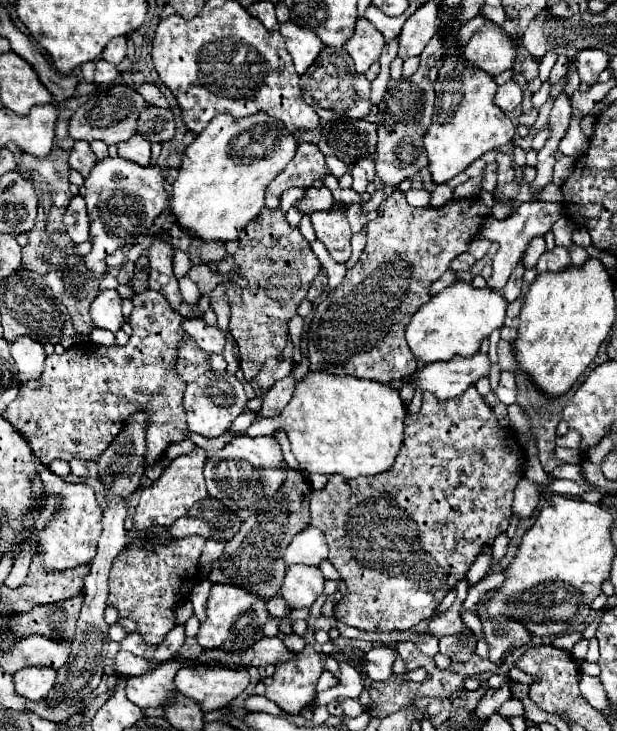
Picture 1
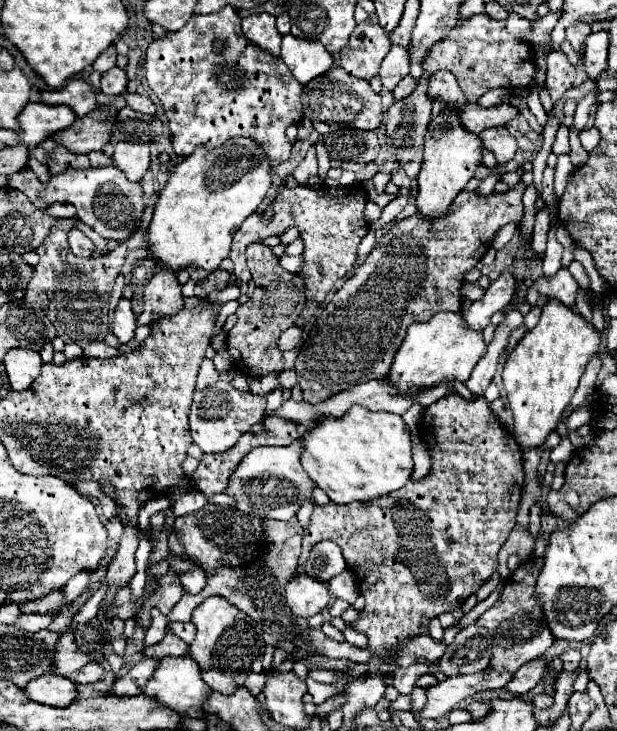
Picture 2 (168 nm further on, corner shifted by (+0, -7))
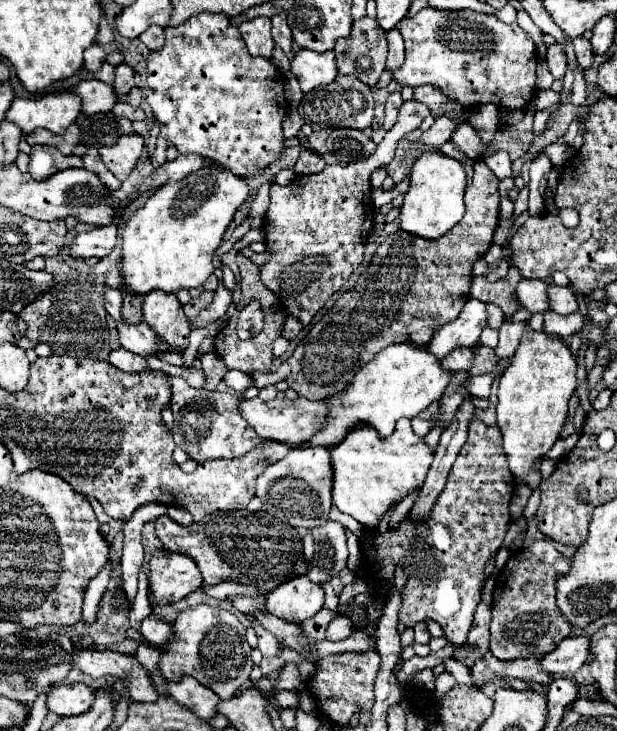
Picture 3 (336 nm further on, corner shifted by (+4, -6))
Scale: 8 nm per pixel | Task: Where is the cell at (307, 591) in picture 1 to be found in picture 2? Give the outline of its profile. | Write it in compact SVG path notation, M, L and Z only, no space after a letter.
M299 574L289 580L285 588L285 602L295 616L309 618L327 608L331 596L325 582L313 580L307 574Z

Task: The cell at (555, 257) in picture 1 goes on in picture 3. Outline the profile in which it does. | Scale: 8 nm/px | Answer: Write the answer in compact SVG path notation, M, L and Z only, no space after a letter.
M551 285L549 287L549 309L559 313L559 315L571 315L579 311L579 303L575 293L569 287L557 287Z

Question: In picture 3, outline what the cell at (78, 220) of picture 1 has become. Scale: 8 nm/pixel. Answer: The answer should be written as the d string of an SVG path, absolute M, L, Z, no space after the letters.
M109 225L109 227L99 227L87 233L79 233L75 237L75 243L71 247L71 255L73 257L81 257L81 259L89 259L89 257L105 257L111 253L111 249L115 247L117 241L117 227Z

